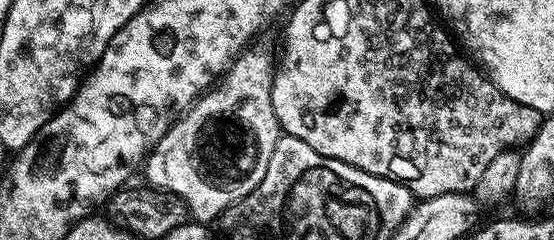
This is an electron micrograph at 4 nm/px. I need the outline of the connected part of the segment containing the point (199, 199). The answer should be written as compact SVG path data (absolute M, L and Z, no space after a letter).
M245 49L241 52L232 65L224 71L222 77L207 92L200 95L187 110L181 114L179 120L172 125L170 129L162 136L162 140L158 140L158 144L152 147L147 155L146 161L142 166L142 174L144 170L144 178L149 187L154 190L161 191L166 194L173 194L175 198L180 198L188 208L188 213L195 221L201 224L212 224L212 221L219 216L220 213L227 211L229 208L241 202L247 194L254 188L258 188L258 184L262 180L262 176L266 176L266 164L270 164L270 152L274 152L274 144L278 144L278 140L282 136L280 122L274 116L274 106L272 104L272 71L274 69L274 58L267 54L264 50Z

